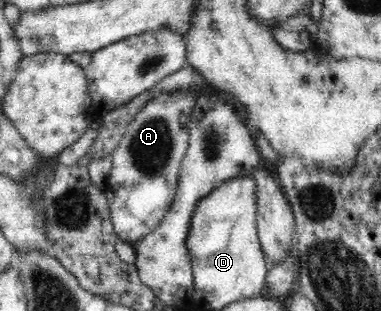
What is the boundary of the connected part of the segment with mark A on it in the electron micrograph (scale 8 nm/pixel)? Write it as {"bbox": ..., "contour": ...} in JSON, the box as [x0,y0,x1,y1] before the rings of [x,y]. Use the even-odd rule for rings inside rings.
{"bbox":[105,90,200,244],"contour":[[[179,90],[176,92],[163,92],[155,96],[151,101],[148,101],[141,111],[132,119],[132,122],[127,126],[125,135],[117,149],[113,151],[110,169],[110,175],[107,178],[107,188],[105,189],[106,196],[109,204],[110,217],[116,236],[120,241],[125,243],[135,244],[141,238],[151,234],[153,229],[141,231],[137,229],[137,217],[131,211],[131,191],[137,189],[137,185],[141,183],[141,179],[153,179],[155,175],[163,175],[165,179],[179,179],[179,169],[185,157],[189,141],[189,119],[191,119],[191,111],[200,97],[197,90]]]}

